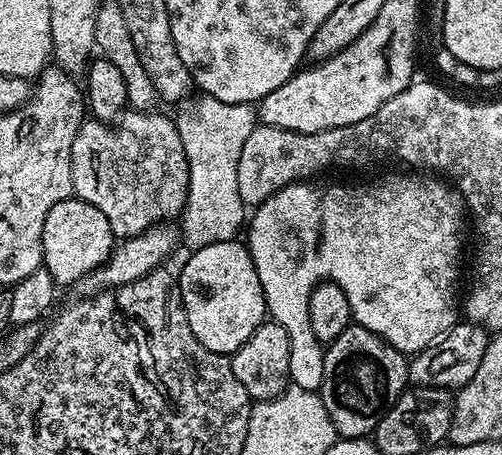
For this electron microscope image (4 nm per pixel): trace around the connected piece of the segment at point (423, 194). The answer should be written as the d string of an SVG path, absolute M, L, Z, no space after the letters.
M409 173L413 175L389 175L386 179L377 179L374 183L361 183L358 187L344 187L341 183L333 183L330 187L324 187L323 184L317 183L321 181L302 181L299 183L292 183L287 185L283 189L279 189L271 197L267 197L267 201L260 203L256 209L252 212L251 218L247 223L247 235L249 231L249 239L247 238L247 246L249 249L249 255L253 258L253 264L255 265L255 273L259 273L259 285L263 285L263 297L265 298L265 309L268 318L272 322L283 325L283 329L287 329L287 337L291 341L291 365L289 366L289 381L290 384L299 389L307 389L308 391L320 392L321 382L323 381L323 361L325 360L325 347L323 346L321 340L315 337L315 333L311 329L309 324L309 298L311 293L323 282L334 283L339 285L339 289L343 289L343 293L350 297L355 297L355 315L359 320L360 326L372 327L374 329L382 329L381 327L390 327L393 330L393 335L391 334L391 342L393 348L401 352L402 355L406 357L412 357L417 354L418 351L427 349L435 340L441 338L442 335L446 335L453 326L459 321L459 291L457 295L457 262L461 259L461 234L464 233L465 227L467 231L467 208L465 206L464 199L461 198L461 194L458 193L456 187L450 185L444 178L438 177L433 173Z

